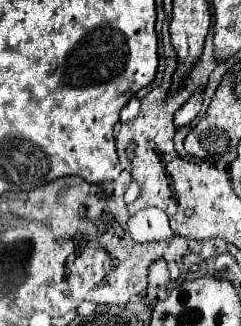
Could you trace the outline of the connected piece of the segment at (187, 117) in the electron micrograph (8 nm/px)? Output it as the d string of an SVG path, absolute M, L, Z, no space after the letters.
M194 93L176 113L174 113L174 127L180 129L180 127L186 127L190 125L196 115L200 113L200 105L202 105L202 93Z

